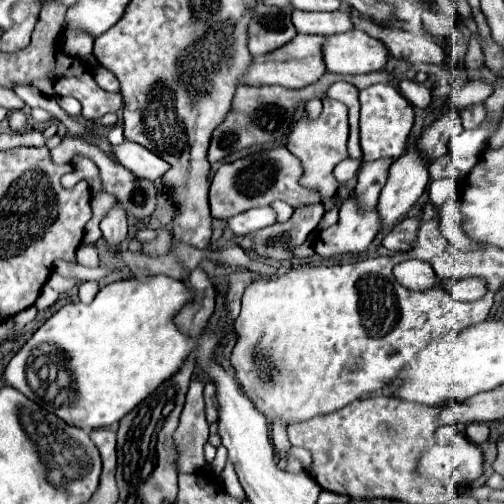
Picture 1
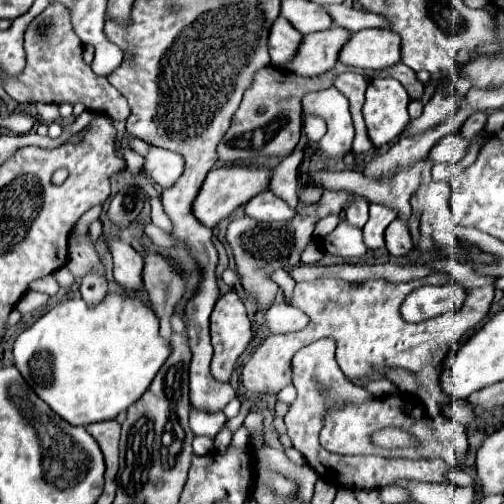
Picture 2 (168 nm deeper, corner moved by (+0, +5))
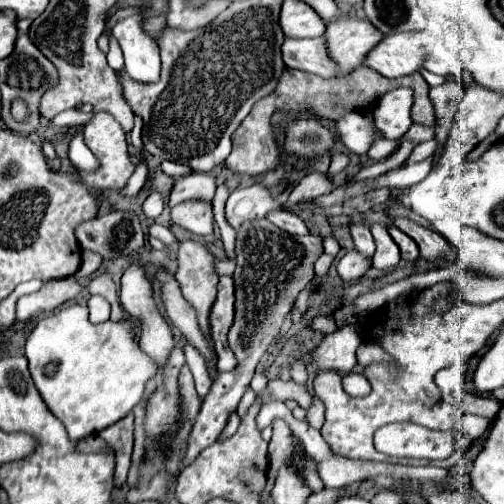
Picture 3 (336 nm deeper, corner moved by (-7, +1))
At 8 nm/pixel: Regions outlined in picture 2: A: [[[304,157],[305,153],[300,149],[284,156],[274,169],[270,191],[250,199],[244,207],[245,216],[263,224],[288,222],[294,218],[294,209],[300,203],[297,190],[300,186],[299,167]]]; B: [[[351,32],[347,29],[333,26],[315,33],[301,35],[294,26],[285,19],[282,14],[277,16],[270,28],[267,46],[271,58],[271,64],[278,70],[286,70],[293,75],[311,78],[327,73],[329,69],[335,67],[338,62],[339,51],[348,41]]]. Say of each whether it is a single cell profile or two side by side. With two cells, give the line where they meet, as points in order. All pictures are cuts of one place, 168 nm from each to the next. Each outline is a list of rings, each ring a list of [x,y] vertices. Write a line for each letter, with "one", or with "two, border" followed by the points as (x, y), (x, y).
A: two, border (270, 191), (272, 190), (293, 210)
B: two, border (303, 36), (293, 57), (276, 67)

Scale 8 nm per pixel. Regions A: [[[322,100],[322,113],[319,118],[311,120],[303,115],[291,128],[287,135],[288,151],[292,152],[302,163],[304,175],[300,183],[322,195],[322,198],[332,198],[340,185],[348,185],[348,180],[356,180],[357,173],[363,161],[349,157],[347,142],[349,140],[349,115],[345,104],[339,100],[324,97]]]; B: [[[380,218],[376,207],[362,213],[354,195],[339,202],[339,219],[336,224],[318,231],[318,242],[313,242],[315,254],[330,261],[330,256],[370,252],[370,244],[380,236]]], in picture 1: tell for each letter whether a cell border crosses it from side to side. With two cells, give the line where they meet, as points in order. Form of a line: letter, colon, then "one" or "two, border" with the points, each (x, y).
A: two, border (349, 157), (345, 157), (332, 170), (339, 185)
B: one

